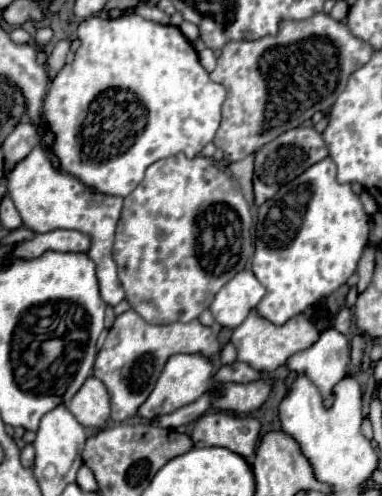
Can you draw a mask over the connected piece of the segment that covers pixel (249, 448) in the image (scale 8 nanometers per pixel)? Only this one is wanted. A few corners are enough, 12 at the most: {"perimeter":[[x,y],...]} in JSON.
{"perimeter":[[209,410],[195,422],[195,446],[255,454],[257,418]]}

